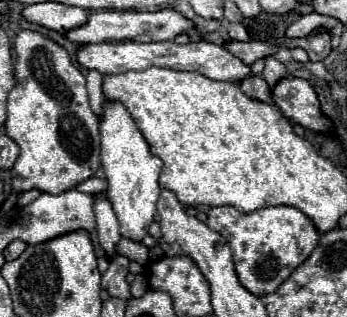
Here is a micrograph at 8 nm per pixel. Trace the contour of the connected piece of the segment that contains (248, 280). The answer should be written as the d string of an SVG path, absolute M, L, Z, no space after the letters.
M220 205L208 211L206 225L218 231L222 237L228 237L240 283L256 297L274 293L278 285L282 285L282 281L286 281L288 275L300 263L304 263L304 259L308 259L318 245L320 235L308 215L288 205L256 209L252 213L240 213L232 205Z

